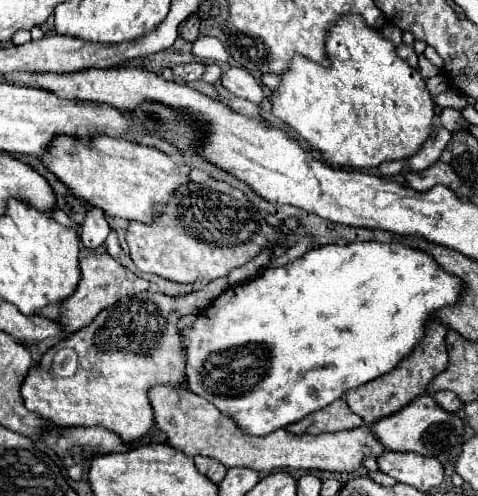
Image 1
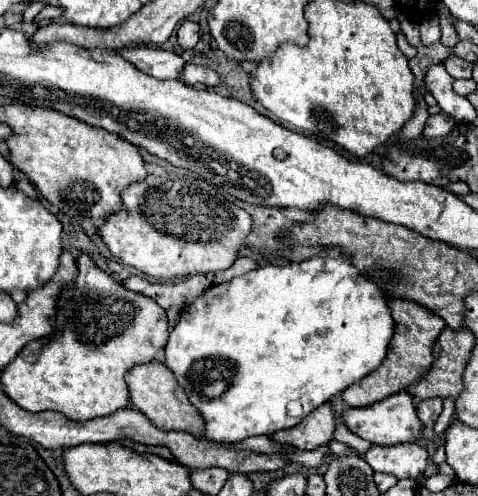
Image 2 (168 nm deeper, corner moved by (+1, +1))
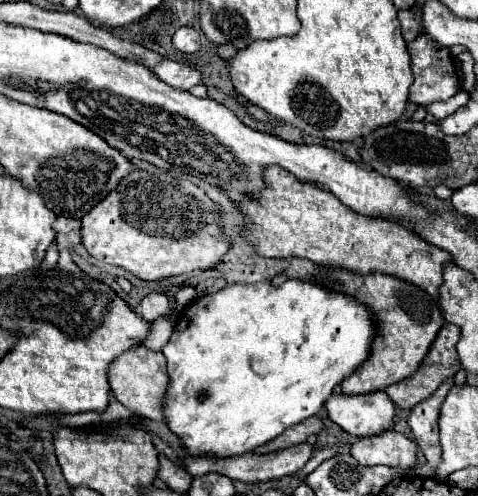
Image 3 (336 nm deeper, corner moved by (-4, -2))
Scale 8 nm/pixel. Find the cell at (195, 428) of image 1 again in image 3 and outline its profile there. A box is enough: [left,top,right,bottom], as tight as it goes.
[110,346,168,422]

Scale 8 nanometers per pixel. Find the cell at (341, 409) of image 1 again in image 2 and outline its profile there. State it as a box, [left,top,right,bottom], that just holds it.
[271,403,335,451]

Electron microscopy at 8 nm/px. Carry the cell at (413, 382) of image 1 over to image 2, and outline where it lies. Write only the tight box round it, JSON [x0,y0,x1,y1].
[341,297,445,407]

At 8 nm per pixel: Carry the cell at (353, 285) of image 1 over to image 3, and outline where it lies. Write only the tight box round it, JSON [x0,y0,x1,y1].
[162,278,378,458]

